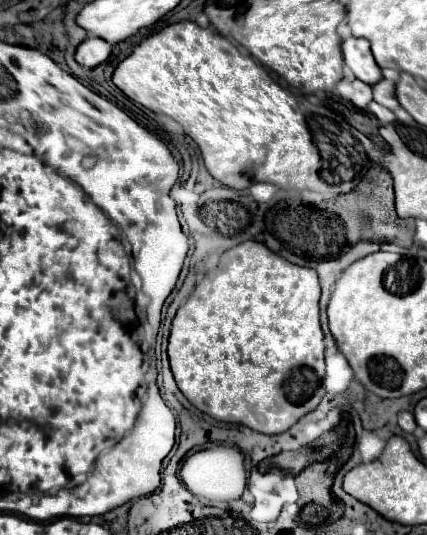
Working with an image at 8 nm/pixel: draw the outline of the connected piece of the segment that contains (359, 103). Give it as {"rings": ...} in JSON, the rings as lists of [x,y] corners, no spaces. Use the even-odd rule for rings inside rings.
{"rings":[[[354,79],[352,81],[352,87],[354,87],[354,95],[352,95],[352,103],[358,107],[358,109],[368,109],[368,103],[372,101],[372,87]]]}

